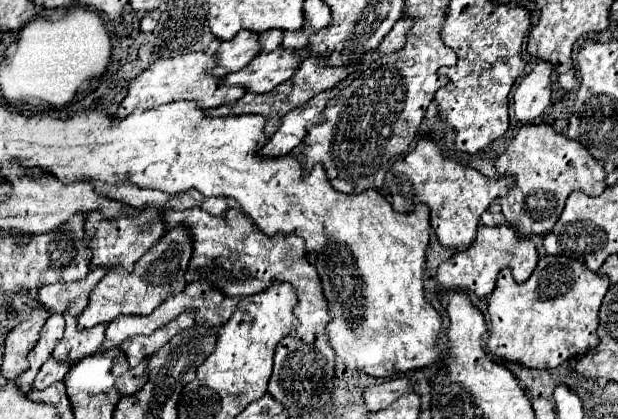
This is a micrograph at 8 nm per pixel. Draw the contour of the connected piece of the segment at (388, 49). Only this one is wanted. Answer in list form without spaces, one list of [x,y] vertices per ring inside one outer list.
[[[401,16],[395,22],[395,28],[391,28],[391,32],[381,40],[377,52],[379,54],[391,54],[391,52],[397,52],[399,48],[403,48],[409,28],[411,28],[411,18],[409,16]]]

